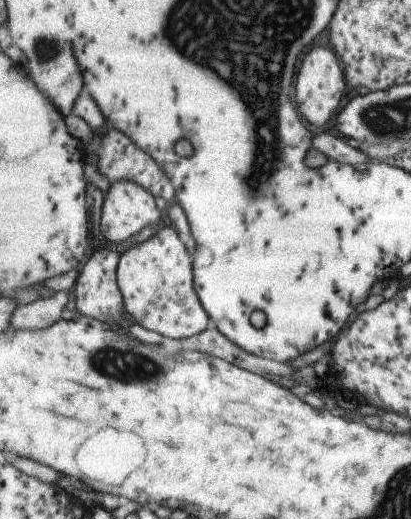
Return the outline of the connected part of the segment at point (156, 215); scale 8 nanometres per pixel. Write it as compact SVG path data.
M119 180L110 184L101 208L99 233L101 240L111 246L125 243L145 227L155 225L161 219L161 211L155 203L155 196L142 185L131 180Z

